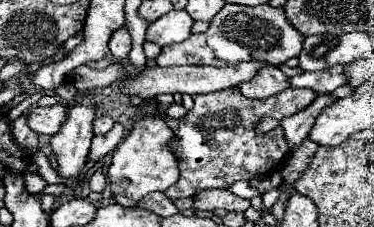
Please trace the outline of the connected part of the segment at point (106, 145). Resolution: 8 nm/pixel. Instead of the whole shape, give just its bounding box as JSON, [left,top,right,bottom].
[86,123,124,161]

